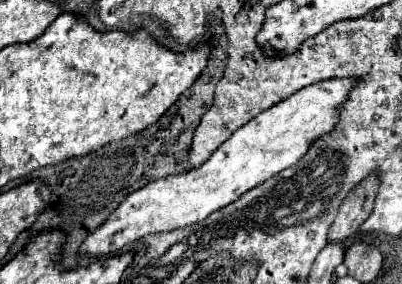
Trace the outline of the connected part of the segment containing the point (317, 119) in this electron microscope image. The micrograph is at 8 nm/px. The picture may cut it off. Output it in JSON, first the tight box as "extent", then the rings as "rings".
{"extent":[80,77,360,253],"rings":[[[352,77],[316,81],[296,91],[288,99],[262,111],[244,127],[240,127],[228,141],[224,141],[204,165],[180,175],[162,177],[148,183],[138,193],[128,195],[108,217],[108,221],[86,237],[80,253],[116,253],[124,245],[150,233],[170,231],[176,227],[198,223],[216,209],[230,205],[242,193],[254,189],[256,185],[298,163],[322,135],[332,133],[340,121],[340,111],[348,99],[348,93],[358,83],[360,81]]]}

